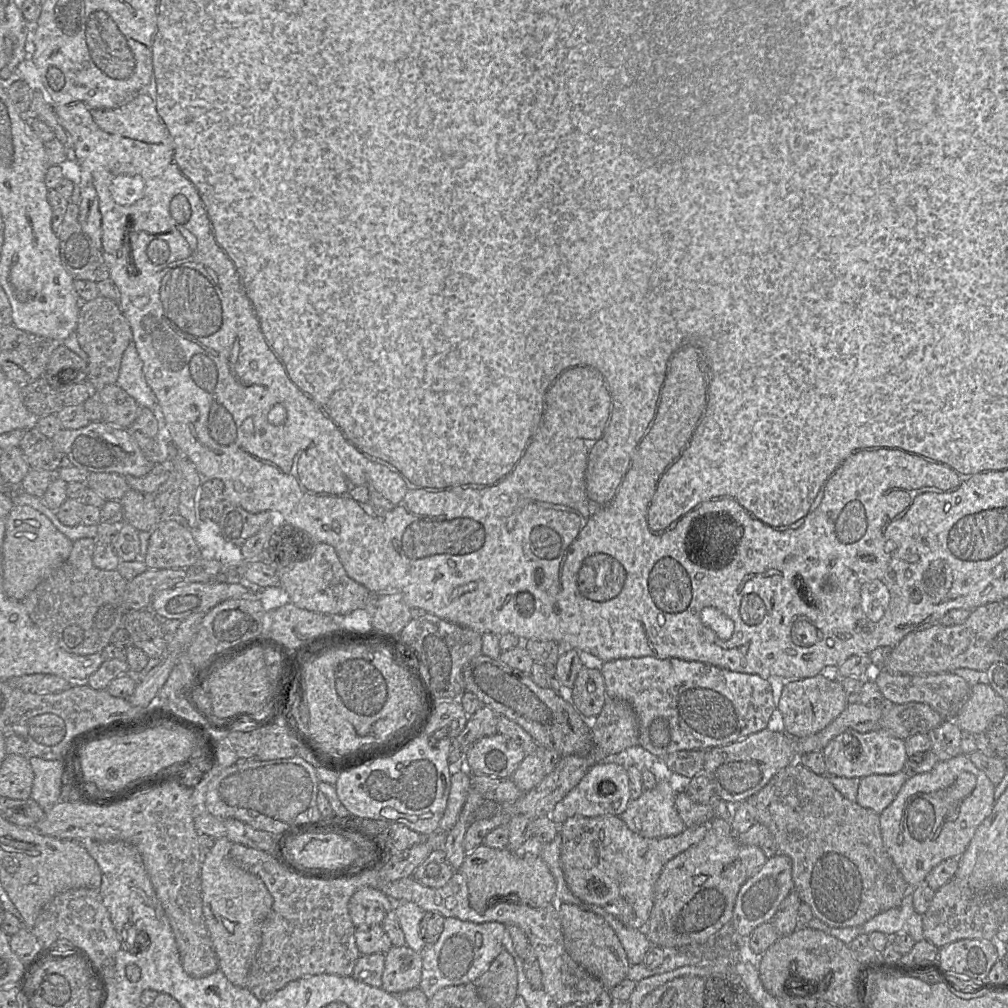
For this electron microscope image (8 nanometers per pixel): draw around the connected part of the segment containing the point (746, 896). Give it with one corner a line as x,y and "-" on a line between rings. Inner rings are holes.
783,854
767,859
762,868
741,886
737,895
729,925
729,930
735,935
737,942
742,943
756,927
771,921
781,902
793,890
791,859

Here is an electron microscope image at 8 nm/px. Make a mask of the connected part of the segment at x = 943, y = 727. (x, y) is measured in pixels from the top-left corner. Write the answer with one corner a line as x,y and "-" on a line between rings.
944,721
935,728
935,733
927,733
931,739
932,748
939,761
947,761
960,754
962,730
955,721

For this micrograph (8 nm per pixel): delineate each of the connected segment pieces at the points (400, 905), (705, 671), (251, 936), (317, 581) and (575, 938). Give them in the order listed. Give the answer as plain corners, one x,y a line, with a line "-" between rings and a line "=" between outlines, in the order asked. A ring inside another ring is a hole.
394,901
400,927
404,933
406,945
415,952
422,953
427,944
420,933
420,923
424,918
425,911
417,904
410,901
=
645,656
604,662
600,668
607,698
629,703
638,720
638,745
659,759
682,750
708,750
737,742
768,727
776,709
772,686
755,674
734,672
699,661
=
227,837
215,839
215,844
202,858
201,885
202,909
205,924
218,958
218,965
225,977
235,986
247,988
248,975
262,940
262,928
271,911
273,898
263,881
243,870
230,857
233,842
=
316,543
309,559
279,568
280,587
299,608
330,616
344,616
356,609
364,609
370,591
351,579
335,549
326,543
=
557,903
565,947
571,958
599,979
605,990
627,978
630,964
625,950
611,926
600,916
582,910
574,904

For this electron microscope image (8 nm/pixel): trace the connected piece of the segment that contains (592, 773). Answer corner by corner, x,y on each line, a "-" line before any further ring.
603,761
587,771
576,787
555,805
549,817
560,825
574,816
619,816
628,807
630,799
627,769
612,761

